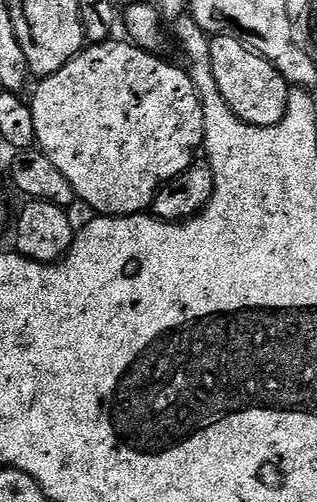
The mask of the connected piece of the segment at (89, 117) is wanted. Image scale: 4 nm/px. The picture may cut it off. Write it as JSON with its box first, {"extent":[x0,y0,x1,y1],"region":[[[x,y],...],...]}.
{"extent":[30,38,204,216],"region":[[[109,38],[103,44],[85,47],[74,59],[66,62],[66,66],[62,66],[62,70],[58,70],[52,76],[43,77],[37,83],[40,85],[37,86],[36,93],[30,96],[30,103],[34,114],[34,130],[39,151],[44,152],[46,158],[50,158],[50,162],[54,162],[54,166],[58,166],[58,170],[62,170],[62,174],[66,174],[66,182],[70,182],[77,197],[81,201],[85,200],[93,208],[93,213],[102,216],[134,216],[147,213],[151,209],[157,190],[167,180],[172,180],[187,168],[192,167],[204,142],[204,115],[194,82],[188,77],[187,71],[183,67],[175,68],[174,65],[159,60],[151,51],[137,48],[135,44],[125,42],[123,39],[121,39],[122,41],[116,39]]]}

